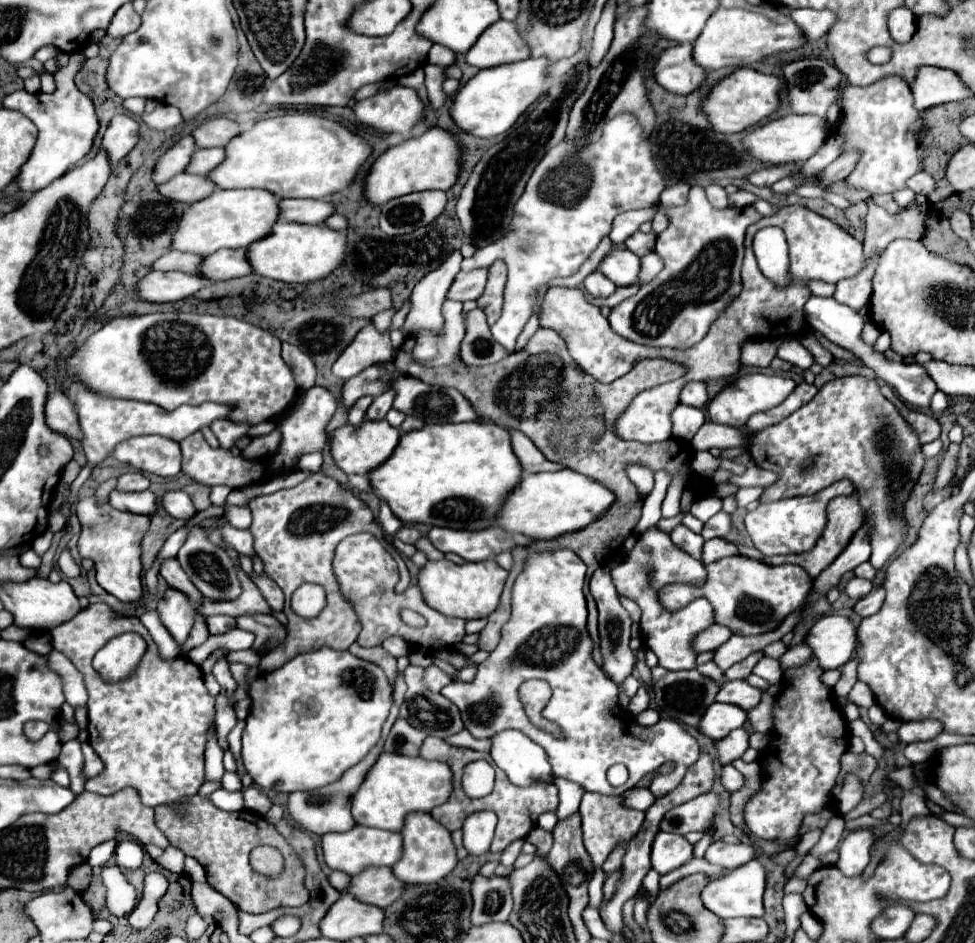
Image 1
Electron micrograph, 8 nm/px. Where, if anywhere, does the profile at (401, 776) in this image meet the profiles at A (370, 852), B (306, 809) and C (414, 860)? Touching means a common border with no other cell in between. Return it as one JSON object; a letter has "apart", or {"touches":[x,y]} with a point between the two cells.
{"A":{"touches":[378,828]},"B":{"touches":[359,787]},"C":{"touches":[412,812]}}

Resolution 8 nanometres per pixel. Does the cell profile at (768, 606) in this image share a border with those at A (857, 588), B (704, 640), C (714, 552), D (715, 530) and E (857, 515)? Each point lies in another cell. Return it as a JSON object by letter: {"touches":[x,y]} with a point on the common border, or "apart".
{"A":"apart","B":{"touches":[725,626]},"C":{"touches":[721,558]},"D":"apart","E":{"touches":[791,564]}}

